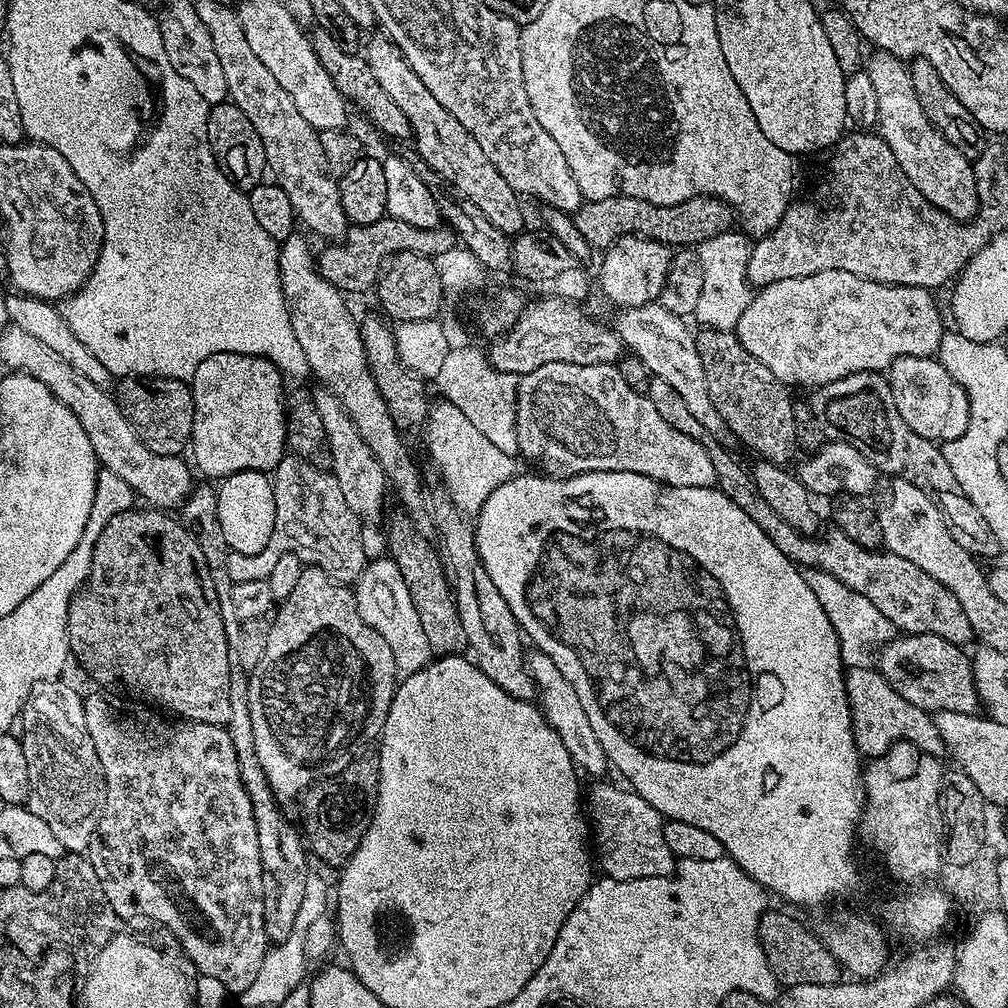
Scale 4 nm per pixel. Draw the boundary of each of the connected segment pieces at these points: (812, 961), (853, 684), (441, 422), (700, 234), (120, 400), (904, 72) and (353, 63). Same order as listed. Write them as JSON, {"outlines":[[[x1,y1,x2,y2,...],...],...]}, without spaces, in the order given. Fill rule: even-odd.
{"outlines":[[[766,910,762,914,758,934,760,935,760,945,766,954,766,962,770,962,770,970,774,970,777,981,784,986,802,982,841,983,842,965,823,939,813,929,812,933,802,921,795,920,790,913,772,911]],[[875,667,849,668,844,678,844,689,852,715,852,733,861,757,875,758,883,754,897,740,905,740,918,746,923,752,940,754,945,751,944,740,938,734,935,719,918,706,906,702,898,690,885,682]],[[452,405,447,411,448,416,431,415,425,425,428,452,442,476,451,503,464,515,474,516,502,482,517,475,518,468,515,460,504,452,506,450,490,442,466,414]],[[616,195,581,203,574,213,574,219,577,230,584,235,585,242,590,246,600,247,600,250,607,249,618,237,628,235,650,236,652,240,660,241,669,247,681,248,696,246,718,233,729,231,734,222,734,212,727,202,715,196,696,196,676,205,660,206,633,196]],[[125,376,114,388,114,399,122,414,134,426,134,434,154,454,181,455,192,443,194,402,192,389,183,380,167,380,161,376]],[[876,50,867,57,866,71,878,97,878,134,886,146,890,146,894,158,898,158,898,166,902,166,906,178,910,178,933,208,957,222,971,221,980,206,972,160,963,156,933,126,926,110,922,110,922,102,918,102,918,94,914,94,909,65,899,56]],[[313,29,310,34,312,48,315,50,322,66,330,74,331,80,343,97,355,108,360,108,369,118,369,120,386,135,394,138,411,137,411,128,409,120,400,107,394,105,394,100,378,84,373,78,372,71,363,55,343,51,334,39,330,38,330,34,323,29]]]}

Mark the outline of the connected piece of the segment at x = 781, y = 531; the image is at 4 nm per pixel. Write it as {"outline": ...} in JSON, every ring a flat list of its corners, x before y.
{"outline":[[651,377,649,382,648,398,654,402,658,414,670,426,693,438,710,456,710,462,714,462,715,487,720,489,738,510,746,510,754,522,758,522,762,534,782,550,798,566,805,566,807,569,816,569,826,571,838,578,838,581,844,582,846,586,856,590,866,598,874,602,882,614,893,623,901,633,911,634,913,632,929,632,938,634,946,638,946,642,967,645,967,640,973,639,972,627,966,618,966,613,962,610,962,605,958,603,958,598,938,582,938,578,930,578,926,570,918,570,914,562,906,558,898,558,898,554,887,550,877,550,874,548,863,548,858,546,858,542,850,542,846,534,829,530,825,536,805,534,794,530,790,522,782,522,774,510,770,510,770,505,762,499,762,494,758,494,758,486,754,486,751,471,747,467,743,468,734,457,728,453,729,449,720,444,714,434,698,421,694,414,687,409,686,402,679,397,678,390,656,377]]}

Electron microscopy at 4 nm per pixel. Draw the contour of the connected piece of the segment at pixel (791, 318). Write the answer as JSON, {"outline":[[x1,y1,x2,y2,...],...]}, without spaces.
{"outline":[[822,270,802,278,782,278,782,282,770,282,759,289,738,319,735,334,774,378,815,390,855,372,883,373,899,356,935,357,946,325,932,296,927,288,883,284,846,274,846,270]]}

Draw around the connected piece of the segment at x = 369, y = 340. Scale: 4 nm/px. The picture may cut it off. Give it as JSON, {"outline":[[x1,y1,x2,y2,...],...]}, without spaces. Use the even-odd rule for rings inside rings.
{"outline":[[379,315,370,316,365,321,361,321,360,336,363,338,363,348,367,354,367,361,369,368,376,380,378,390,392,416,395,424,400,430,406,430,412,426,421,427,429,417,430,410,428,410,428,400,423,384,425,384,418,376,409,372,400,361,400,356,397,354,396,338,393,329,384,324,386,323]]}

